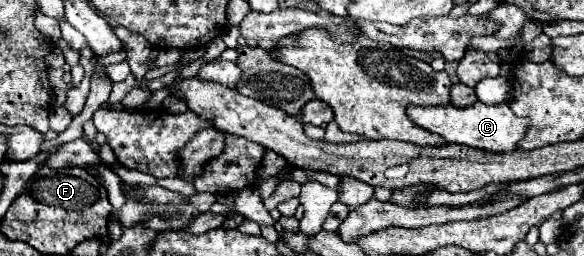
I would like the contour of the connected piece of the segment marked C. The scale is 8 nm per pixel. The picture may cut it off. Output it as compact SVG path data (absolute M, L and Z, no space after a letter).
M475 102L467 108L455 108L451 104L447 106L409 106L407 116L421 128L427 128L439 136L443 136L447 142L455 144L467 144L489 152L513 152L519 146L519 140L527 134L527 118L517 118L507 104L493 104L487 106L483 102Z

